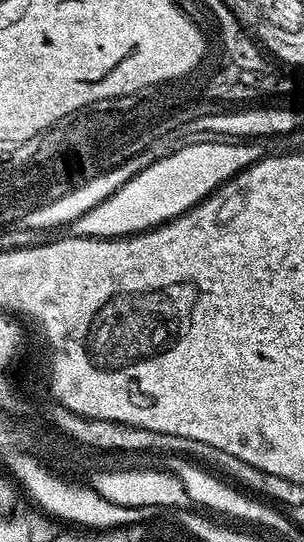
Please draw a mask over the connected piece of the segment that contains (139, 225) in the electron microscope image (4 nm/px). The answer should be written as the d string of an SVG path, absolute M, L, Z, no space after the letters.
M251 138L246 142L223 145L191 145L188 148L175 150L172 156L159 160L156 164L144 167L131 179L128 184L119 184L116 192L108 200L103 200L99 205L88 207L86 214L77 218L71 224L64 224L63 228L71 234L85 232L89 236L91 244L122 243L136 241L141 234L154 234L163 229L171 228L178 216L184 216L190 211L198 211L204 204L210 203L217 196L217 186L221 184L221 178L227 176L233 170L241 170L239 164L245 164L251 158L257 158L263 154L263 138Z

